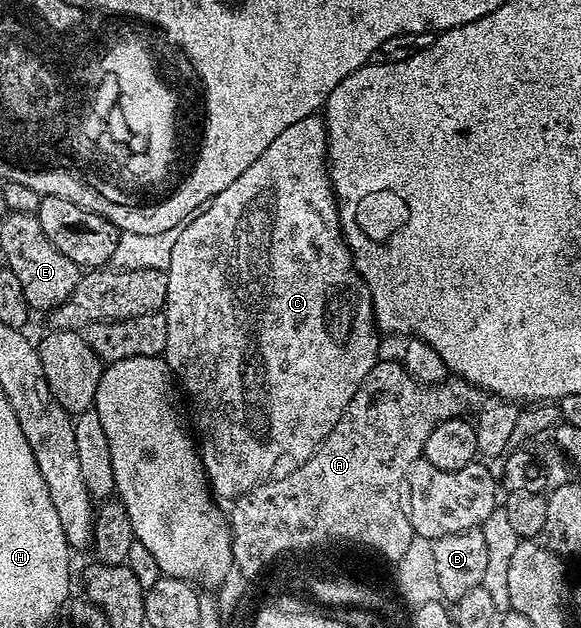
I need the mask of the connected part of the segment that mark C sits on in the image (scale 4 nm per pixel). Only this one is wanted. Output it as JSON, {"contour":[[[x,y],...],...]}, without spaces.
{"contour":[[[320,117],[304,118],[291,124],[291,128],[279,132],[279,136],[271,140],[267,152],[263,152],[263,156],[259,156],[259,160],[255,160],[255,164],[251,164],[251,168],[247,168],[247,172],[243,172],[231,188],[223,188],[223,192],[209,201],[208,206],[180,227],[175,248],[171,248],[167,300],[163,311],[167,320],[167,344],[163,357],[176,381],[185,385],[194,408],[198,410],[196,433],[199,435],[201,463],[205,465],[210,491],[218,499],[242,498],[251,488],[266,481],[284,458],[294,458],[292,461],[297,464],[306,462],[320,448],[335,424],[339,424],[363,380],[367,380],[371,368],[379,361],[379,331],[373,320],[371,292],[361,273],[353,267],[353,253],[341,232],[341,212],[337,208],[337,195],[333,192],[333,179],[329,177],[328,157],[329,133],[325,131],[325,123]]]}

